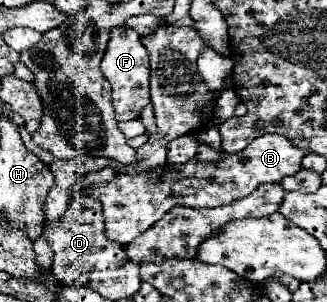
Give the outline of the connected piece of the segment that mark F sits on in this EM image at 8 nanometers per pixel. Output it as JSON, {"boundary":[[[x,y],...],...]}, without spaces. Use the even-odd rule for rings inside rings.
{"boundary":[[[118,26],[110,30],[110,42],[104,52],[102,74],[112,84],[112,104],[116,110],[116,120],[132,120],[138,118],[142,108],[148,104],[148,90],[150,90],[150,68],[148,68],[148,50],[140,40],[140,34],[134,28]]]}

